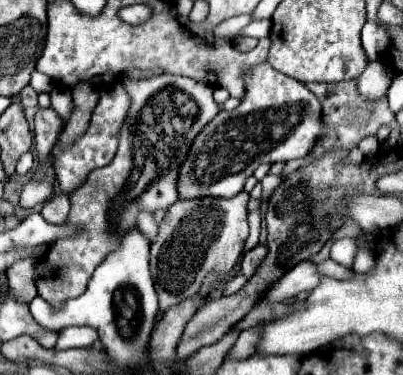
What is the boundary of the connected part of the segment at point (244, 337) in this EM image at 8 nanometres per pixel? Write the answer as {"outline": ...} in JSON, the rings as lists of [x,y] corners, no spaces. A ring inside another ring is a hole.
{"outline":[[[249,327],[245,331],[241,331],[235,347],[231,349],[231,353],[227,357],[233,357],[233,359],[247,359],[255,353],[255,329]]]}

